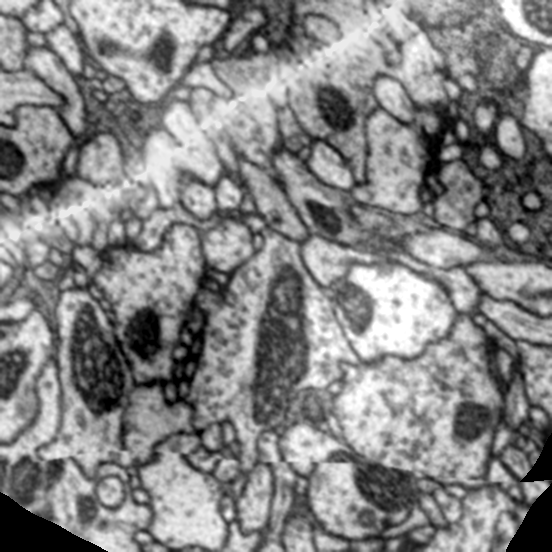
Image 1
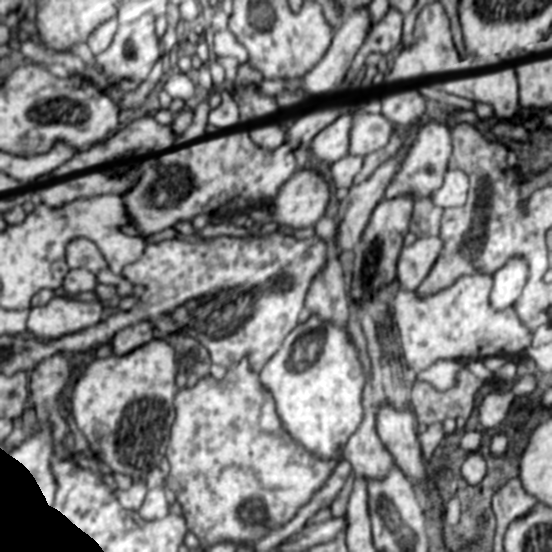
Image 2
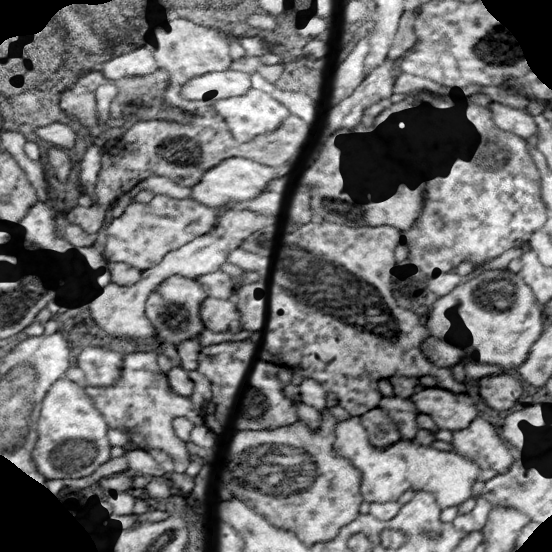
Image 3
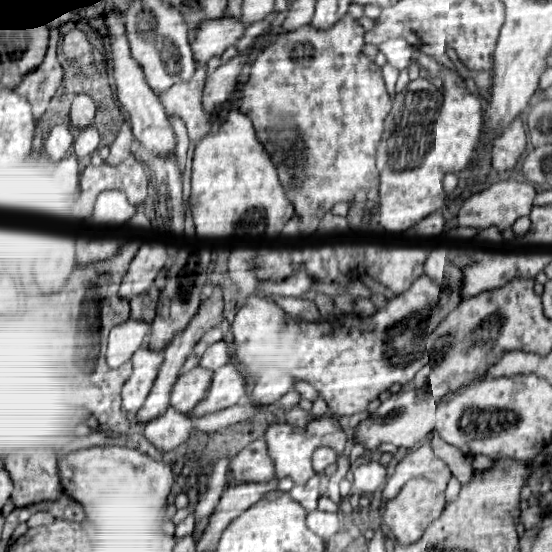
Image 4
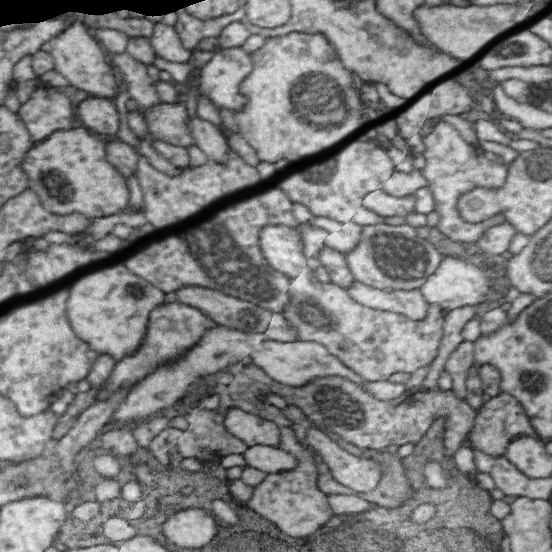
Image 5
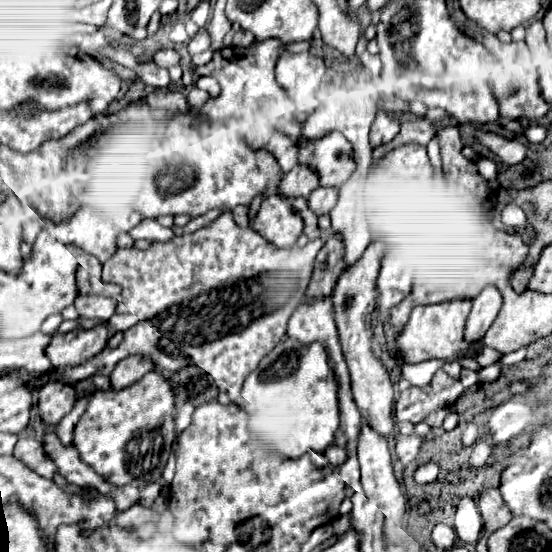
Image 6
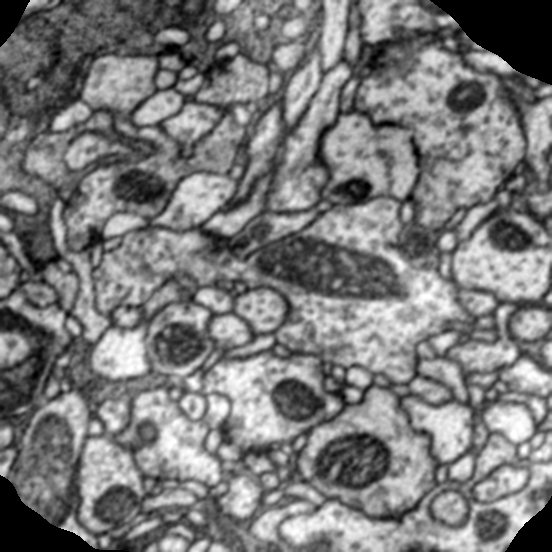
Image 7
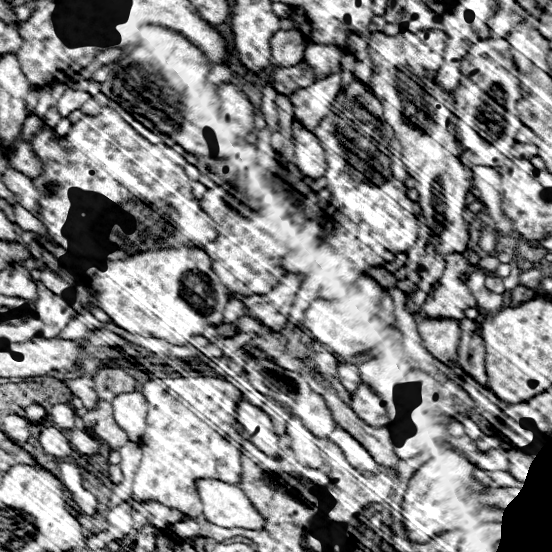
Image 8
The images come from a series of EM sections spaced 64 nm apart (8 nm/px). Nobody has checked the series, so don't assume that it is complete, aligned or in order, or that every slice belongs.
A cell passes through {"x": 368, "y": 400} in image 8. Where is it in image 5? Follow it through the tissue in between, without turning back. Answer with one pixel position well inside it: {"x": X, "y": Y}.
{"x": 395, "y": 258}

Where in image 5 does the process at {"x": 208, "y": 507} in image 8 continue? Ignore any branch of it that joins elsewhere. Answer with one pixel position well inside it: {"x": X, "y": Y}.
{"x": 268, "y": 459}

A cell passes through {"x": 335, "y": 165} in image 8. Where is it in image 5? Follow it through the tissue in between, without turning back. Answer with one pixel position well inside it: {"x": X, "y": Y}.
{"x": 327, "y": 171}

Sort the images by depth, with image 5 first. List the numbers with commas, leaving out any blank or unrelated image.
5, 7, 3, 6, 1, 2, 4, 8

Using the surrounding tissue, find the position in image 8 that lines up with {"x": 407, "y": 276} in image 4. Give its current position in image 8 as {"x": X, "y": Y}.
{"x": 315, "y": 147}

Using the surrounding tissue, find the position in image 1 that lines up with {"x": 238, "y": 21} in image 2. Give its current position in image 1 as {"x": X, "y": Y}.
{"x": 0, "y": 180}

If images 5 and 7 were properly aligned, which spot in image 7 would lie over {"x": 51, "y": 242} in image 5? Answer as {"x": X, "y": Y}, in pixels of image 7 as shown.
{"x": 492, "y": 193}

